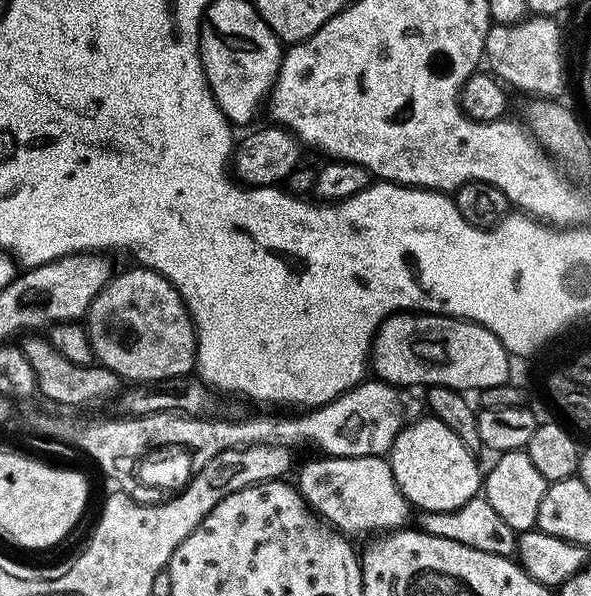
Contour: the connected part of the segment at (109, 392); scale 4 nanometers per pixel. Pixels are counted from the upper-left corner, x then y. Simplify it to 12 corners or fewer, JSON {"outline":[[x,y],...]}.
{"outline":[[51,339],[22,344],[39,395],[68,408],[115,397],[109,368],[70,362]]}

